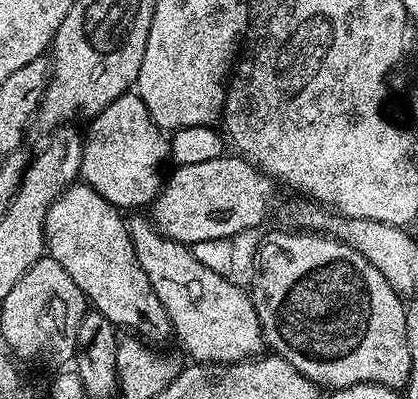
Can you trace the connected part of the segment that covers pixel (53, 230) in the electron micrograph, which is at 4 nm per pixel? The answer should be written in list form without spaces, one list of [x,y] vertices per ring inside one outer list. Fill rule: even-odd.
[[[73,184],[47,209],[46,225],[45,225],[45,249],[48,251],[49,257],[56,260],[56,264],[60,264],[60,268],[64,268],[64,272],[68,272],[68,276],[72,276],[72,280],[76,280],[76,288],[80,288],[80,292],[86,297],[87,303],[93,309],[99,310],[104,316],[108,316],[108,320],[112,320],[112,324],[116,328],[124,329],[123,331],[135,335],[146,344],[154,344],[152,342],[171,341],[172,331],[170,321],[168,320],[168,312],[164,312],[164,304],[160,304],[160,300],[156,296],[156,292],[152,292],[152,284],[148,284],[148,276],[144,272],[144,268],[140,268],[140,260],[136,260],[136,252],[132,248],[132,240],[130,239],[130,227],[127,219],[123,217],[117,206],[112,205],[108,200],[104,200],[104,196],[100,196],[91,186],[85,184]]]

